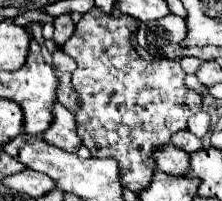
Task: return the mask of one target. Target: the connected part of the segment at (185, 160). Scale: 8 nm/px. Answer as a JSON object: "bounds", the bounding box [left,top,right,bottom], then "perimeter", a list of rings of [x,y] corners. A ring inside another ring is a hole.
{"bounds":[154,146,190,176],"perimeter":[[[164,146],[162,150],[154,150],[154,162],[170,176],[184,176],[190,168],[190,154],[174,146]]]}

